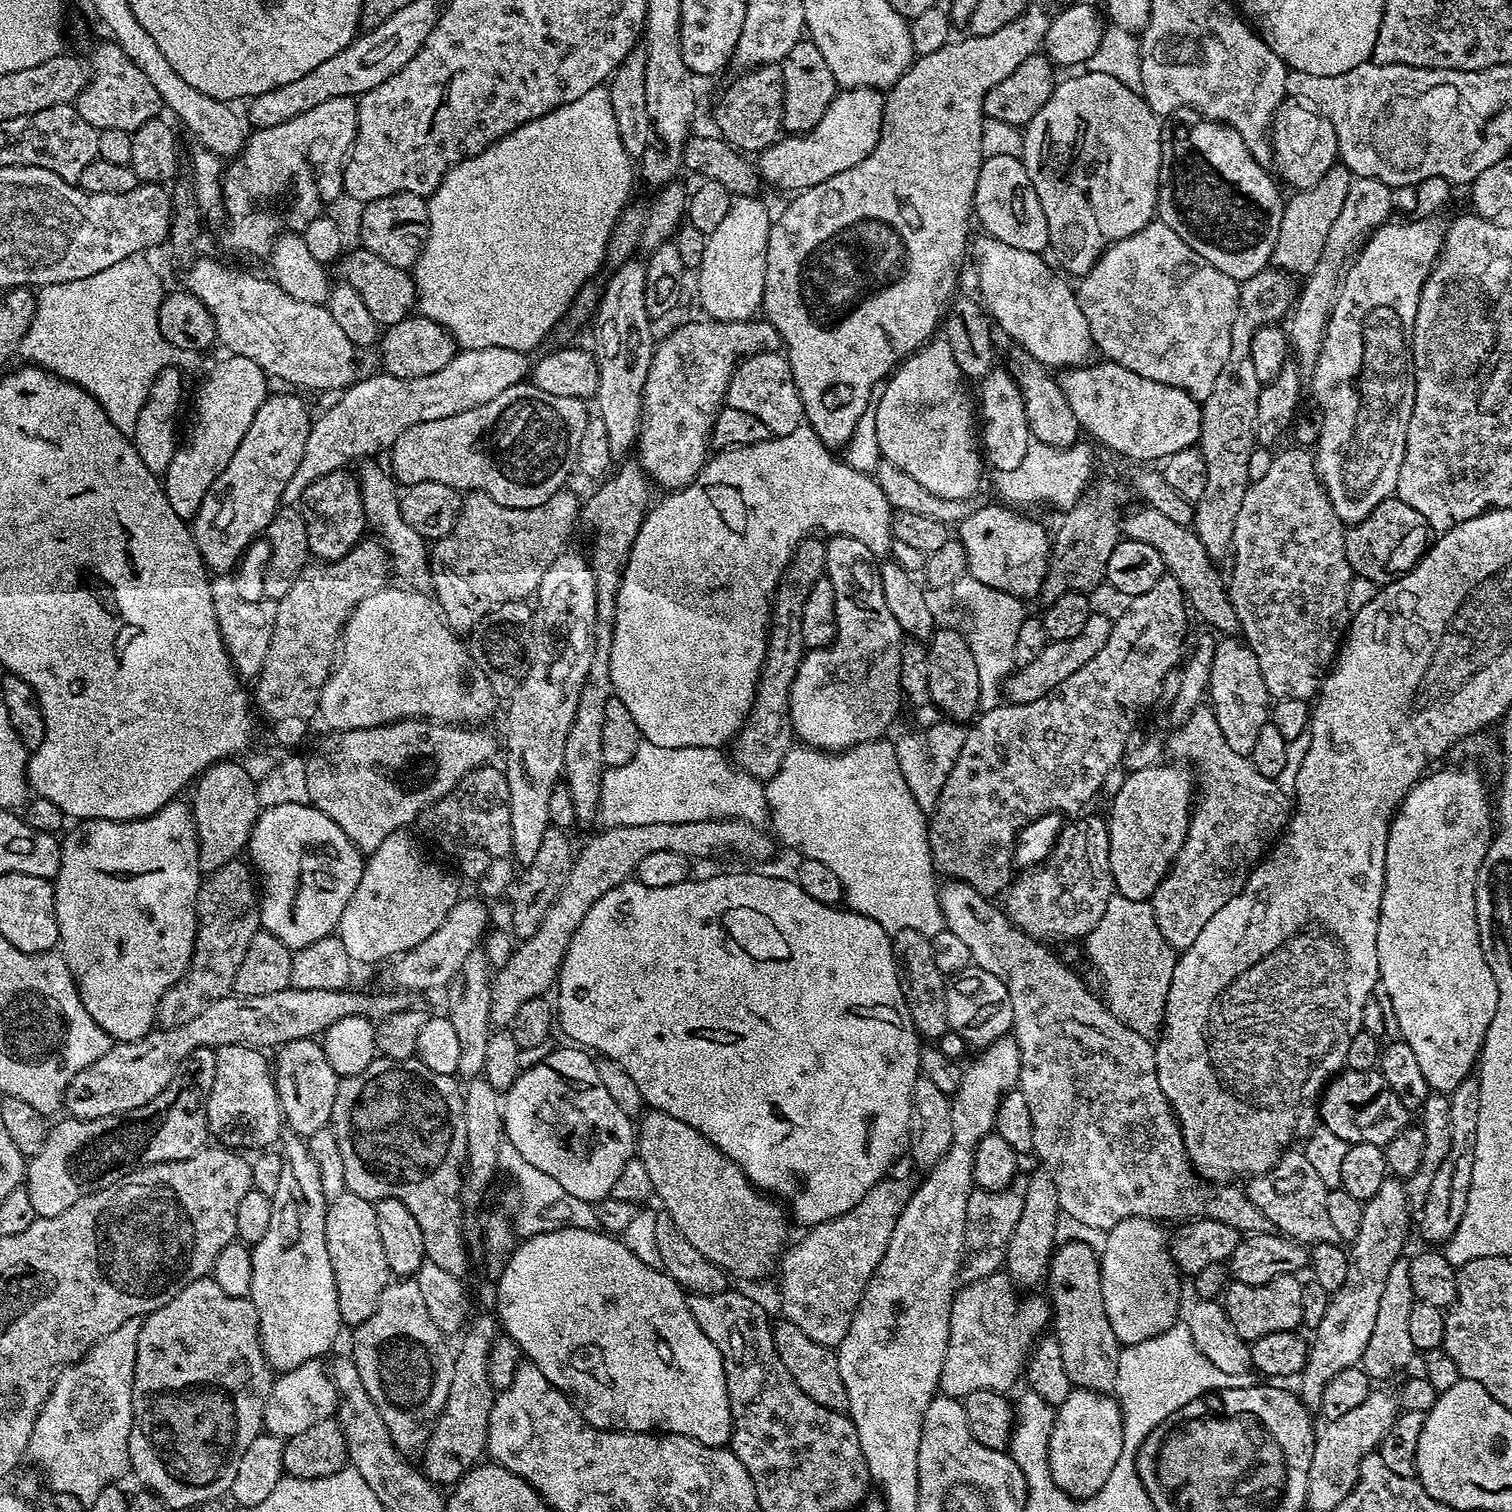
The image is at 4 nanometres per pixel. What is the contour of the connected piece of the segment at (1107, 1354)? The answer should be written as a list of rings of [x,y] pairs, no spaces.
[[[1080,1240],[1063,1244],[1061,1243],[1053,1251],[1052,1261],[1048,1264],[1046,1299],[1050,1305],[1050,1328],[1057,1342],[1062,1346],[1062,1362],[1066,1365],[1068,1380],[1075,1387],[1085,1388],[1091,1392],[1115,1393],[1119,1382],[1119,1358],[1122,1345],[1114,1334],[1114,1326],[1110,1326],[1110,1318],[1106,1318],[1097,1249],[1092,1249],[1090,1245],[1083,1244]]]

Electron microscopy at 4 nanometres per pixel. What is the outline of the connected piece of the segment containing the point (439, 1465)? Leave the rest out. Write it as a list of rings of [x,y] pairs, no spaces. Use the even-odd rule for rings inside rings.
[[[492,1314],[480,1316],[476,1325],[470,1328],[463,1333],[464,1341],[455,1353],[454,1378],[448,1403],[432,1426],[427,1447],[422,1452],[422,1471],[437,1486],[458,1483],[461,1476],[485,1459],[488,1451],[488,1427],[494,1399],[494,1389],[488,1373],[488,1355],[498,1335],[497,1317]]]

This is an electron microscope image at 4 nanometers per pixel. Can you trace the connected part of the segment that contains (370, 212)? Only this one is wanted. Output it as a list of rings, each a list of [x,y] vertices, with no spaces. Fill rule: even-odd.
[[[399,192],[386,198],[371,200],[363,205],[360,216],[360,240],[378,258],[390,262],[390,266],[411,269],[420,256],[420,249],[428,237],[428,201],[418,194]]]

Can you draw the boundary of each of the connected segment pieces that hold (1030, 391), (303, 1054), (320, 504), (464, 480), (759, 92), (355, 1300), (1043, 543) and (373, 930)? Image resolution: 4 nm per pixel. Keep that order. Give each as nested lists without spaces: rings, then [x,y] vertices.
[[[1012,346],[1009,349],[1006,370],[1013,380],[1023,382],[1024,409],[1031,439],[1061,449],[1075,445],[1081,439],[1082,429],[1078,418],[1074,418],[1074,410],[1070,410],[1070,402],[1061,390],[1059,381],[1053,377],[1051,380],[1048,377],[1051,376],[1049,369],[1045,368],[1042,362],[1035,360],[1025,348]]]
[[[316,1038],[295,1040],[289,1044],[281,1044],[275,1056],[276,1093],[280,1099],[280,1110],[284,1113],[285,1125],[301,1138],[329,1127],[334,1110],[334,1094],[338,1094],[340,1077],[334,1066],[330,1066],[330,1058],[326,1058],[323,1043]]]
[[[341,470],[331,472],[306,486],[298,504],[302,509],[306,524],[306,536],[309,538],[309,553],[317,561],[327,562],[337,560],[346,554],[355,544],[360,543],[366,536],[366,521],[360,482],[351,471]]]
[[[521,382],[510,386],[510,390],[502,390],[498,398],[490,398],[490,402],[482,406],[474,406],[450,418],[418,422],[402,430],[390,449],[390,471],[404,486],[418,482],[442,482],[442,486],[450,486],[465,493],[485,492],[494,498],[494,502],[498,502],[498,506],[542,506],[546,498],[565,487],[567,476],[572,470],[574,472],[582,430],[590,417],[590,412],[584,407],[585,401],[578,398],[558,398],[555,394],[546,394],[546,390],[538,390],[531,382]]]
[[[763,64],[761,68],[745,71],[716,100],[715,131],[735,149],[744,154],[759,154],[775,144],[784,122],[784,69],[780,64]]]
[[[345,1190],[337,1200],[327,1205],[325,1226],[326,1250],[329,1251],[336,1279],[341,1318],[348,1326],[362,1324],[374,1314],[379,1296],[390,1281],[386,1250],[378,1230],[376,1205],[373,1201],[358,1198],[358,1194]]]
[[[1001,503],[986,504],[982,508],[973,507],[968,516],[959,522],[958,539],[964,548],[964,557],[968,563],[967,575],[977,579],[978,582],[992,587],[1006,595],[1028,598],[1035,592],[1039,593],[1044,586],[1044,579],[1048,573],[1048,557],[1050,555],[1050,532],[1047,532],[1036,520],[1023,516],[1023,511],[1015,510]]]
[[[401,830],[390,834],[386,842],[382,842],[382,846],[378,846],[378,850],[374,850],[365,859],[361,881],[341,916],[338,935],[342,946],[346,946],[346,954],[350,954],[357,965],[376,964],[379,960],[388,962],[418,946],[442,925],[451,908],[462,896],[462,891],[456,885],[457,877],[452,877],[446,869],[439,868],[410,833],[411,831]]]

